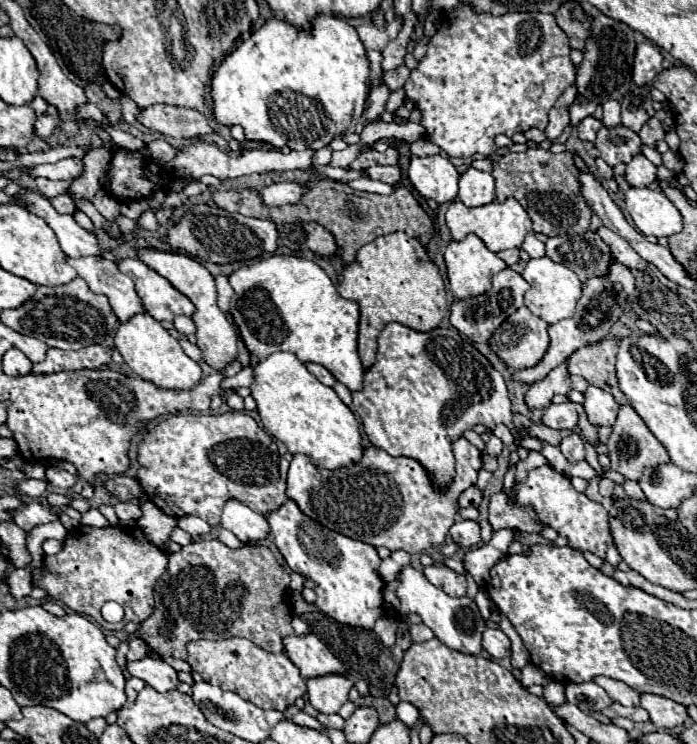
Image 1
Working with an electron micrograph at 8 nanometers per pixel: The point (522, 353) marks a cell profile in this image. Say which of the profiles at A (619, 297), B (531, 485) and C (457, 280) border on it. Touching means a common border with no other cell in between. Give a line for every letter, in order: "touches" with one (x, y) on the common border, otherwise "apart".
A: touches (541, 356)
B: apart
C: apart

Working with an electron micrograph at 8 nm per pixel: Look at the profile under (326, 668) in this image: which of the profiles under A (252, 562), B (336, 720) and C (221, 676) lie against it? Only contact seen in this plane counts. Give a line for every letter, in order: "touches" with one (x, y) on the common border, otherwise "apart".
A: touches (283, 638)
B: apart
C: touches (294, 665)

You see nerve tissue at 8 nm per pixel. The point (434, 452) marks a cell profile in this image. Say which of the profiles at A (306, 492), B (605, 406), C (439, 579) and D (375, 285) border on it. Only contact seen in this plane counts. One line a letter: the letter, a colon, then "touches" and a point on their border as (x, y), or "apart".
A: touches (422, 464)
B: apart
C: apart
D: touches (402, 324)

